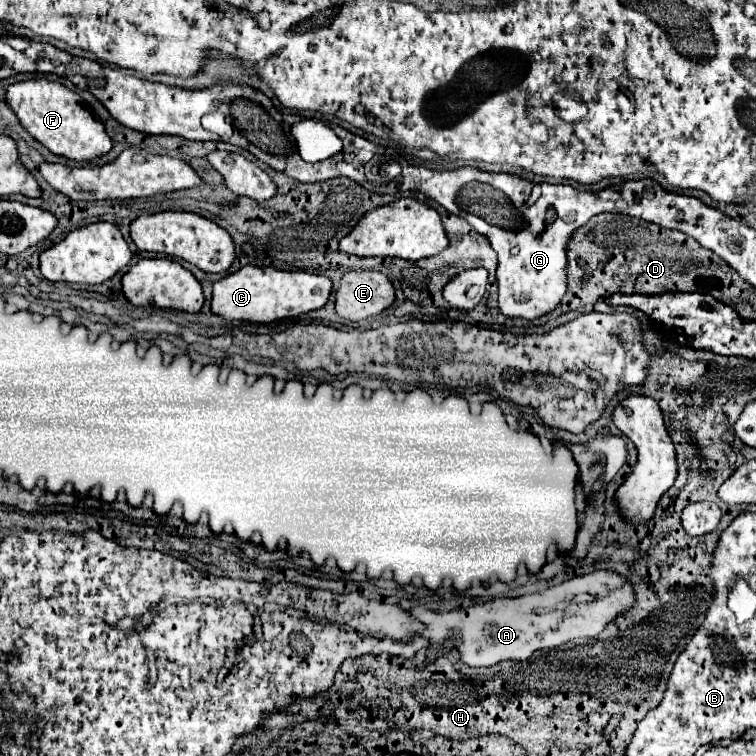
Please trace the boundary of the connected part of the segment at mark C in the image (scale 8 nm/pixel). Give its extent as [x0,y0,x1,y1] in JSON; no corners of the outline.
[212,266,332,324]

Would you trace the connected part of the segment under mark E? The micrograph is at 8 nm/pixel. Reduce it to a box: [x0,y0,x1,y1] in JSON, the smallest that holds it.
[336,272,394,322]

